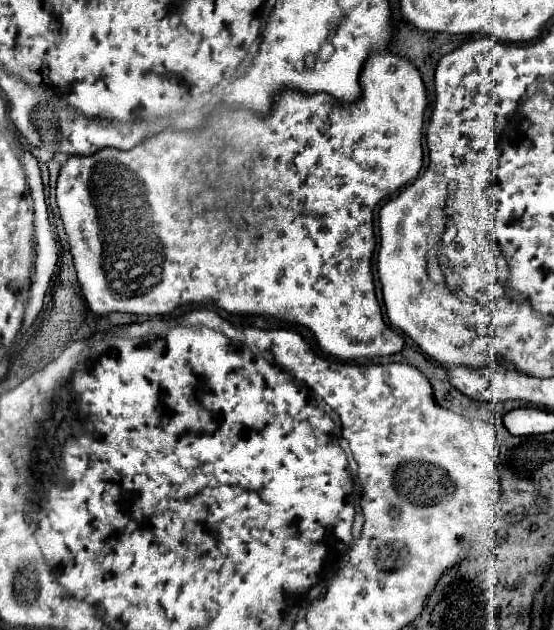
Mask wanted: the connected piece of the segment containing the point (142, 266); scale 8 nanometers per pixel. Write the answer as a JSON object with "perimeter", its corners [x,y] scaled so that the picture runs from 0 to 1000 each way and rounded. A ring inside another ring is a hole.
{"perimeter":[[[702,81],[673,84],[666,90],[652,113],[652,141],[655,157],[634,167],[612,167],[608,160],[601,160],[601,154],[583,148],[551,151],[536,144],[514,144],[496,154],[496,167],[486,186],[469,186],[460,178],[442,173],[419,176],[395,170],[374,192],[377,198],[365,205],[347,210],[301,205],[233,240],[182,237],[161,249],[125,249],[125,256],[110,265],[103,287],[106,341],[121,370],[121,386],[132,405],[139,443],[146,449],[150,468],[164,494],[175,500],[193,500],[200,494],[298,500],[330,481],[384,478],[395,490],[406,490],[413,497],[460,497],[475,503],[500,503],[522,513],[540,513],[569,532],[572,548],[587,560],[616,573],[637,573],[648,567],[699,567],[720,560],[731,544],[727,532],[695,516],[688,487],[677,471],[677,449],[670,430],[670,408],[677,398],[673,332],[691,313],[702,313],[724,297],[749,287],[764,265],[760,205],[764,179],[771,170],[771,151],[756,113],[738,97]]]}

